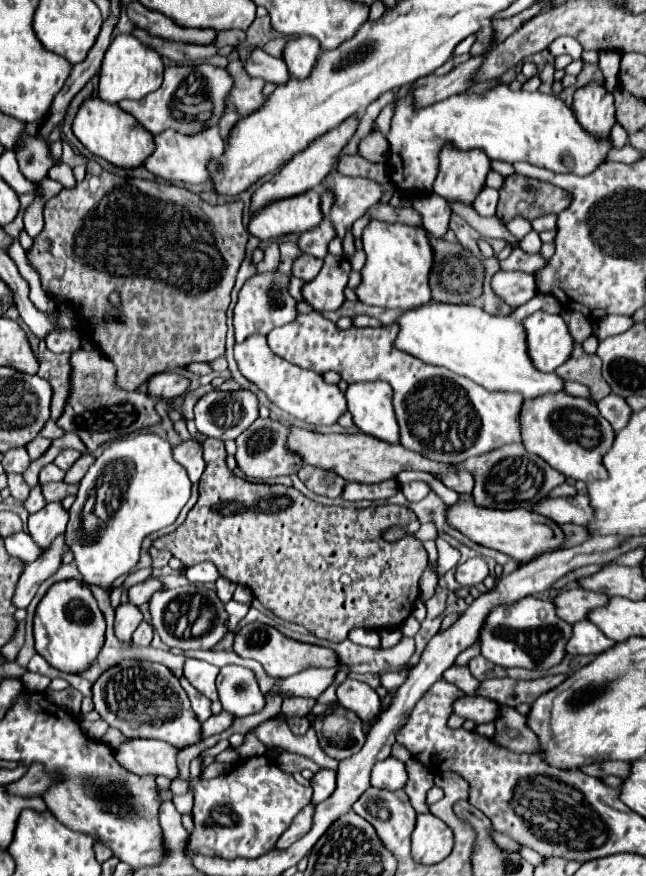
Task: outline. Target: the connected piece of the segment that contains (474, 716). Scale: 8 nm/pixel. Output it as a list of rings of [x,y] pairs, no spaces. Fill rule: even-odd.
[[[464,696],[454,702],[454,712],[476,724],[486,724],[500,716],[500,704],[482,696]]]

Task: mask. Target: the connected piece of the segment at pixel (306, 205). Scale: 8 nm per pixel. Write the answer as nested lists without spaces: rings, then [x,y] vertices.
[[[308,190],[298,196],[266,204],[266,208],[252,214],[248,232],[258,240],[272,240],[290,232],[302,234],[320,222],[320,194],[316,190]]]

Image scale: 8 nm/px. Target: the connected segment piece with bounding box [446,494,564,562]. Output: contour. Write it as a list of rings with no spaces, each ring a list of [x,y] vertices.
[[[460,494],[458,502],[450,504],[446,508],[446,522],[462,532],[472,542],[498,550],[516,562],[528,562],[534,556],[540,556],[542,552],[554,550],[564,542],[564,534],[558,524],[552,520],[530,512],[528,508],[514,508],[514,510],[494,510],[494,508],[482,508],[474,502],[472,494]]]

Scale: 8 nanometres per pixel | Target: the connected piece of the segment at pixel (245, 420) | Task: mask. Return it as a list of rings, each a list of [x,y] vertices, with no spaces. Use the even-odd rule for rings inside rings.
[[[212,390],[196,404],[196,426],[204,436],[236,440],[258,418],[258,398],[248,390]],[[230,416],[230,424],[228,424]]]

